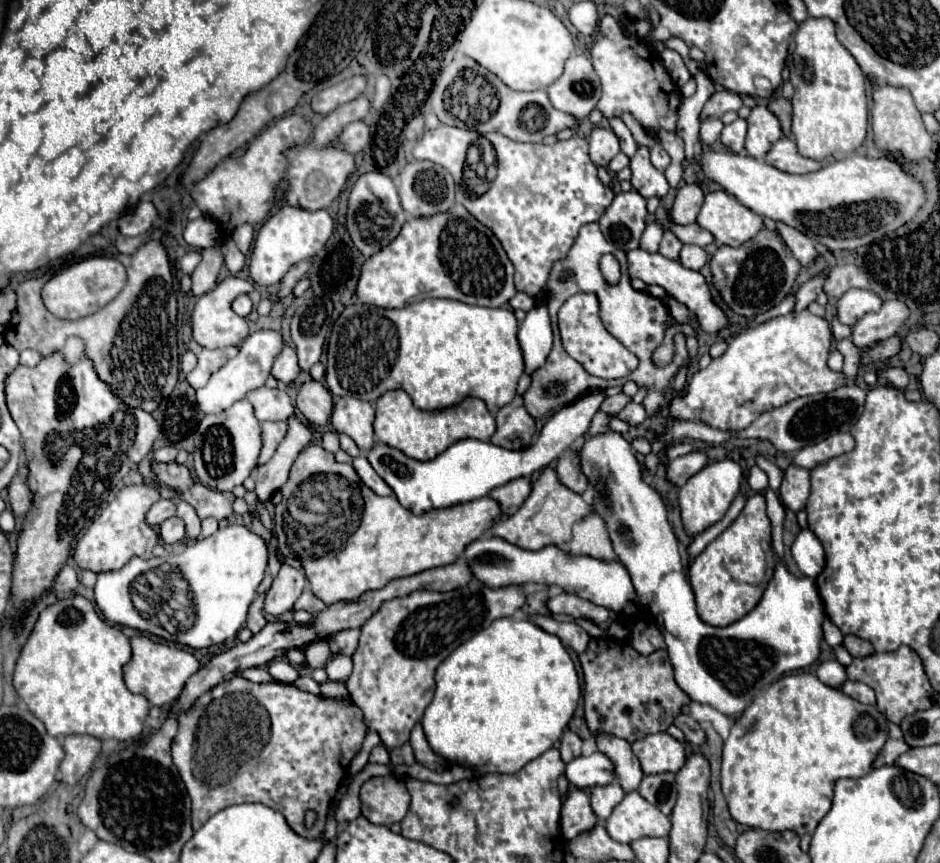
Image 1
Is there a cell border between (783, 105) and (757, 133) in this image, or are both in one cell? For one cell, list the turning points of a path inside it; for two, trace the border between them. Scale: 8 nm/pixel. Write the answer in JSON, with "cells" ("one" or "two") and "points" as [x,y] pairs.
{"cells":"two","points":[[766,103],[768,110],[780,121],[783,137]]}

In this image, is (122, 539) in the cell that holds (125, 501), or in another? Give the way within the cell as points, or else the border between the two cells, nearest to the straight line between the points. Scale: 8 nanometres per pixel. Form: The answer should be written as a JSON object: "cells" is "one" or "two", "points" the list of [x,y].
{"cells":"one","points":[[123,536]]}

